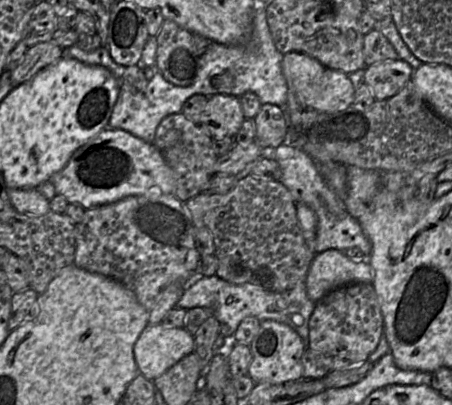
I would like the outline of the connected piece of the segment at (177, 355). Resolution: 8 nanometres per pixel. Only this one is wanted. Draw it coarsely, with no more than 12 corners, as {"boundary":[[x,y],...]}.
{"boundary":[[158,323],[133,353],[153,381],[194,350],[185,328]]}

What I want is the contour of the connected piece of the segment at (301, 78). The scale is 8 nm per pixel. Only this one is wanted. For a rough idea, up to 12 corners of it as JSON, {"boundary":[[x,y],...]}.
{"boundary":[[305,53],[283,56],[288,89],[304,109],[353,104],[348,75]]}

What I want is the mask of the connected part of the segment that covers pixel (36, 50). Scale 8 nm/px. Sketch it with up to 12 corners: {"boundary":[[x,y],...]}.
{"boundary":[[52,42],[27,48],[11,71],[12,88],[63,56]]}

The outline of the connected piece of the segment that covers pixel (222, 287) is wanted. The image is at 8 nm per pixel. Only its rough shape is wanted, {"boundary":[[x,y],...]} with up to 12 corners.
{"boundary":[[217,275],[185,289],[177,306],[209,308],[229,354],[241,321],[292,327],[309,343],[315,303],[306,282],[276,293]]}

